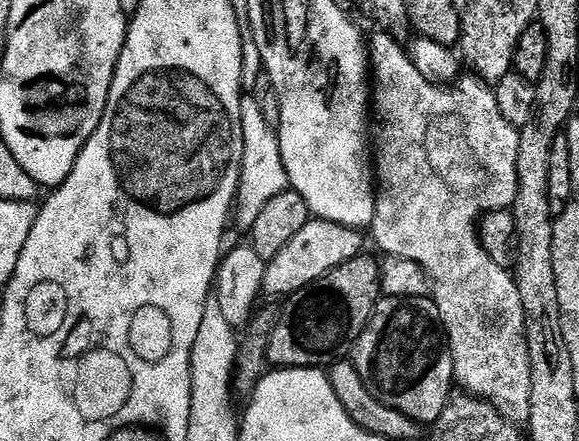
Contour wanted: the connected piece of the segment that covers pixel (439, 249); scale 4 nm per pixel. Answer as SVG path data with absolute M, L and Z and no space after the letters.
M385 31L375 32L374 38L368 41L368 65L372 70L372 79L380 79L380 89L386 103L386 117L372 117L372 165L376 170L376 192L374 195L374 241L383 250L383 254L392 257L412 259L426 272L427 278L432 282L432 299L442 316L442 327L446 331L450 354L454 360L454 380L463 385L467 394L475 398L489 401L504 417L509 417L511 422L526 423L530 420L530 356L526 343L526 320L524 309L520 303L520 293L514 283L514 278L505 269L501 269L484 251L481 241L478 240L477 224L483 213L491 213L493 209L510 209L514 204L514 195L518 190L518 135L519 130L500 115L500 107L496 103L494 89L487 82L473 76L459 76L449 87L424 79L415 67L414 60L409 52L402 49L399 40L390 36Z

